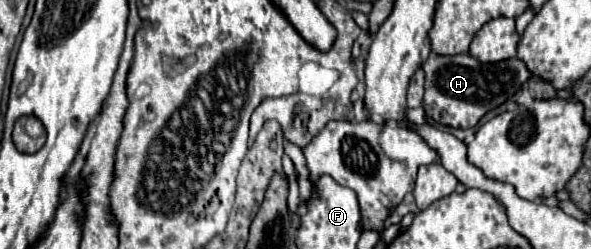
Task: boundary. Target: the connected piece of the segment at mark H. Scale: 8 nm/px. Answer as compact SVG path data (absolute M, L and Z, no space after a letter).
M431 52L429 58L423 62L425 72L425 114L439 126L449 128L473 128L477 122L491 112L493 108L507 102L513 94L529 84L535 76L525 62L519 58L483 64L475 60L471 54L457 54L457 56L441 56Z

